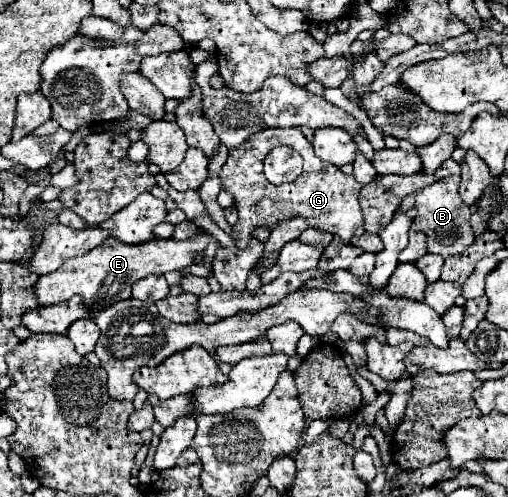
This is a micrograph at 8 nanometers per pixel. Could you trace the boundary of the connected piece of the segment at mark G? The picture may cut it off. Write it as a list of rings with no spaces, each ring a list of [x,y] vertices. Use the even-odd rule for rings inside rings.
[[[265,128],[249,136],[241,146],[229,150],[229,158],[221,168],[219,176],[221,176],[223,190],[231,192],[235,208],[239,212],[239,220],[233,226],[233,234],[237,234],[235,244],[239,248],[245,248],[249,244],[249,240],[253,238],[253,230],[257,226],[273,228],[277,222],[285,218],[293,218],[297,214],[301,214],[307,220],[307,224],[313,226],[315,230],[323,230],[333,236],[339,236],[345,244],[349,244],[353,236],[359,236],[361,232],[365,232],[363,214],[359,208],[361,184],[357,184],[353,176],[343,174],[337,166],[331,166],[329,162],[323,162],[321,158],[317,158],[313,152],[313,146],[309,144],[309,140],[303,136],[299,128],[287,128],[287,130]],[[281,144],[297,150],[305,160],[305,168],[295,182],[273,186],[263,174],[263,160],[273,148]]]

